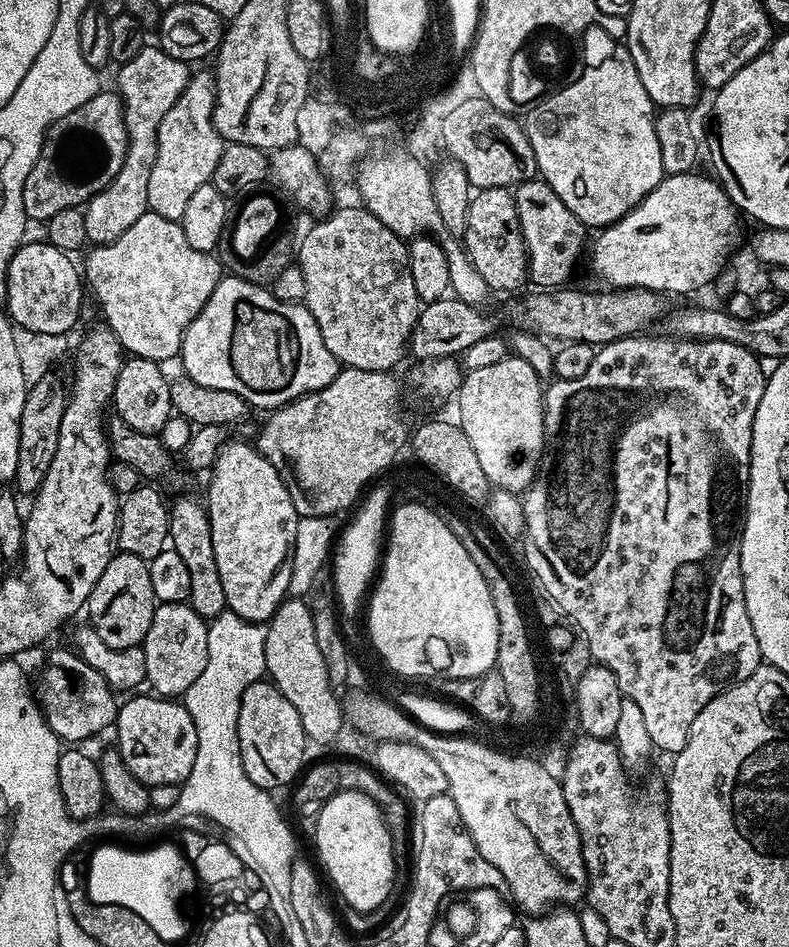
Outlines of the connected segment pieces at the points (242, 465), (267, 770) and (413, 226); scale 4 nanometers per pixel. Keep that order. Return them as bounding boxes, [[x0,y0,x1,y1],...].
[[208,438,301,624],[238,678,306,790],[358,152,490,307]]

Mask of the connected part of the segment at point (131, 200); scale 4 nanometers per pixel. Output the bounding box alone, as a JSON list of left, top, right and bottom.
[83,46,190,244]

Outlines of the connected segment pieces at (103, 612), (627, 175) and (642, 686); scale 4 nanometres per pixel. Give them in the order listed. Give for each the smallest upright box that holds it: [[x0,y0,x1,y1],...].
[[86,550,157,649],[523,35,666,230],[522,334,765,754]]

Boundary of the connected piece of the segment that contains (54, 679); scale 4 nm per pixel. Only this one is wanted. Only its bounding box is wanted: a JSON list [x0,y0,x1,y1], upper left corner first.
[38,648,118,742]

